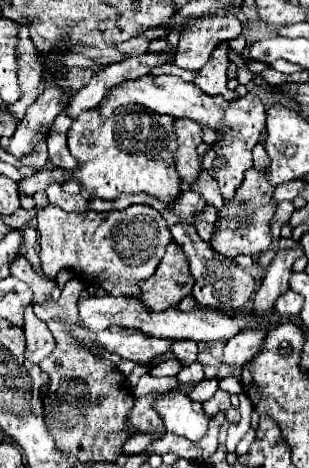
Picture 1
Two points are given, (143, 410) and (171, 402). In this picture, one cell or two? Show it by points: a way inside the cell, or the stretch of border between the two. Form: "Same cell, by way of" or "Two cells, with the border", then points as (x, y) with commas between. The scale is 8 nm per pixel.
Two cells, with the border (166, 391), (165, 396), (157, 400), (155, 405), (156, 409), (160, 412), (161, 418), (164, 420), (166, 432)

